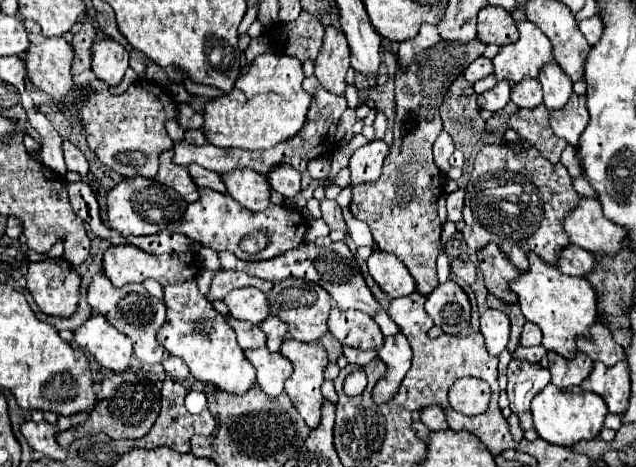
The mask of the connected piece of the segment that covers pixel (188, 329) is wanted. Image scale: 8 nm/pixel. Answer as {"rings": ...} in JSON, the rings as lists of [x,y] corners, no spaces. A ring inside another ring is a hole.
{"rings":[[[195,280],[165,286],[165,306],[167,322],[159,330],[157,340],[169,354],[179,356],[189,366],[195,380],[233,396],[245,394],[257,382],[255,368],[245,358],[245,352],[239,348],[227,316],[217,312],[213,304],[199,294]]]}

